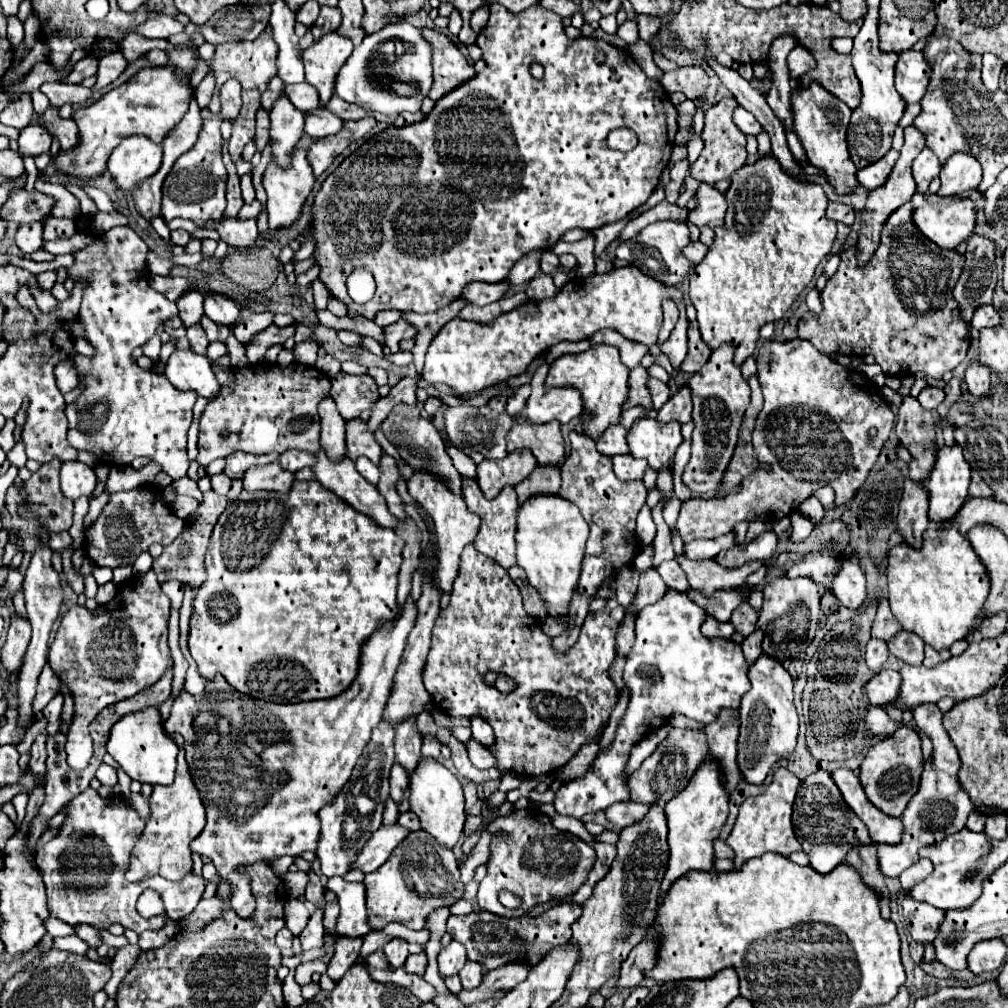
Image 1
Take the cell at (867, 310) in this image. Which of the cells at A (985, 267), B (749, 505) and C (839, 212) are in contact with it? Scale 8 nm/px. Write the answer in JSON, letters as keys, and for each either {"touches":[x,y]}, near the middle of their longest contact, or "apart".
{"A":{"touches":[954,296]},"B":{"touches":[814,346]},"C":"apart"}

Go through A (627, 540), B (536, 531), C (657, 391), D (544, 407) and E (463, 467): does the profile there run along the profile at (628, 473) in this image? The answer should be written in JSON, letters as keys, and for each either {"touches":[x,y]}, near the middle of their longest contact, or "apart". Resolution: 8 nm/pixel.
{"A":{"touches":[620,478]},"B":"apart","C":"apart","D":"apart","E":"apart"}

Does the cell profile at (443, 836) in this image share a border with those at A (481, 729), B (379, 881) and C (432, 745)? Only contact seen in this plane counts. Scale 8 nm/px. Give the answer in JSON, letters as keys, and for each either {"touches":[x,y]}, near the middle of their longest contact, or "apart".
{"A":"apart","B":{"touches":[436,839]},"C":{"touches":[429,756]}}

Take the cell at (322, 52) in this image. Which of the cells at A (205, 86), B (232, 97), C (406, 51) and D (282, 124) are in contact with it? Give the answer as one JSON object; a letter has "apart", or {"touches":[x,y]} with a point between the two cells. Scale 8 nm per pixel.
{"A":"apart","B":"apart","C":{"touches":[340,69]},"D":"apart"}

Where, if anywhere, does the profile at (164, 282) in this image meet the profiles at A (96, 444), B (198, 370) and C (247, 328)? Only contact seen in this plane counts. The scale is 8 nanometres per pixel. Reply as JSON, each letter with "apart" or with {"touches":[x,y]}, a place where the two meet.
{"A":{"touches":[158,291]},"B":"apart","C":"apart"}

